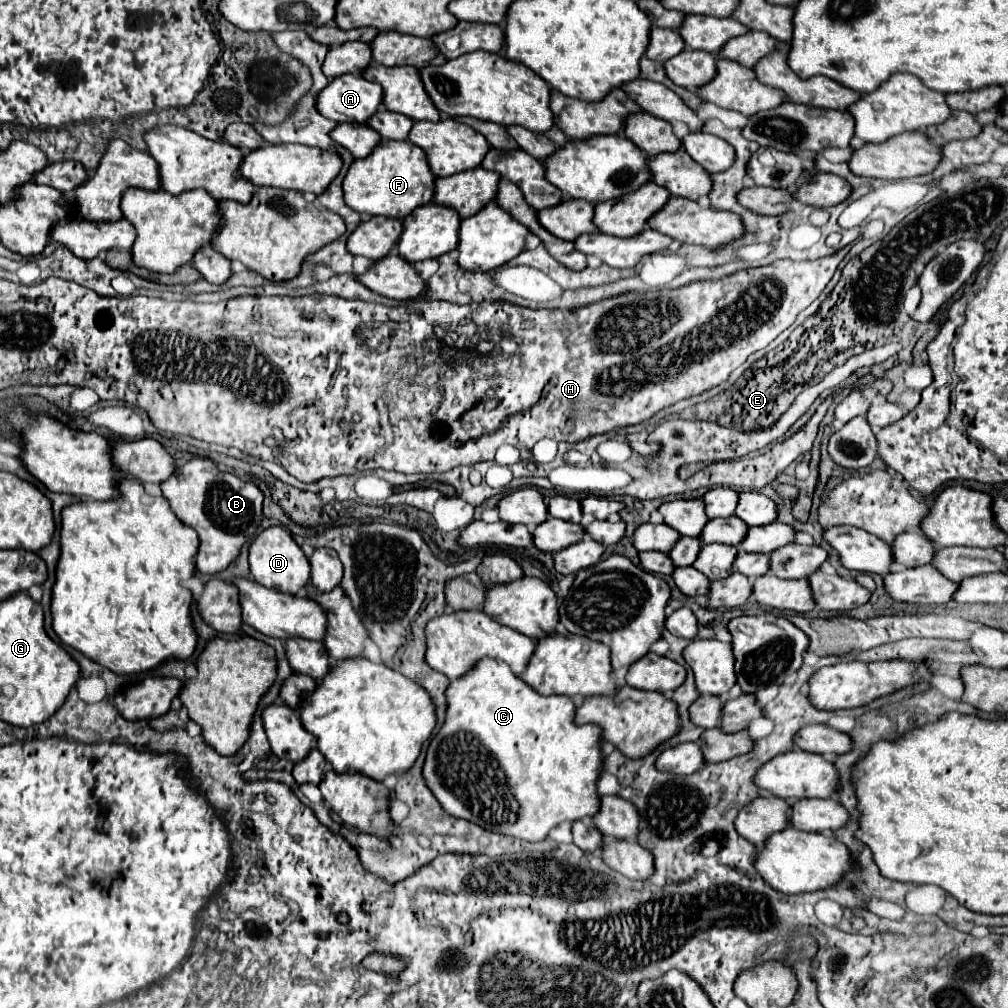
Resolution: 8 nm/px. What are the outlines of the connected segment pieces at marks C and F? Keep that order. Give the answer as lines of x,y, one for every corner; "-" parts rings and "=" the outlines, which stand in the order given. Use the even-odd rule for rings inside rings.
484,658
478,660
474,664
472,670
468,670
464,676
452,680
446,688
446,720
442,724
442,728
438,730
438,734
430,740
428,750
426,750
426,760
424,760
424,782
430,788
430,792
434,794
434,798
440,802
440,806
454,818
464,818
468,822
474,822
490,832
498,832
498,834
506,834
512,838
520,838
526,842
538,842
544,840
548,836
548,832
558,826
560,822
576,822
584,816
594,816
600,808
600,800
598,800
598,790
596,790
596,780
600,776
600,766
602,766
602,754
600,754
600,728
594,724
586,724
586,726
574,726
574,702
568,696
540,696
536,694
536,690
532,690
530,686
526,686
526,682
522,678
518,678
516,674
512,674
510,666
506,662
500,660
492,660
492,658
=
384,140
374,148
370,156
352,162
342,186
344,186
344,200
352,210
370,216
404,220
406,216
412,214
414,208
432,202
434,180
436,176
432,174
422,148
418,148
410,140
406,142

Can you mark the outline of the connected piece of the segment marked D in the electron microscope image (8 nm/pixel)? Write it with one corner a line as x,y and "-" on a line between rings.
270,526
254,538
248,550
248,562
250,562
250,574
256,582
286,594
296,594
310,580
308,558
304,556
302,548
294,542
290,532
282,526

